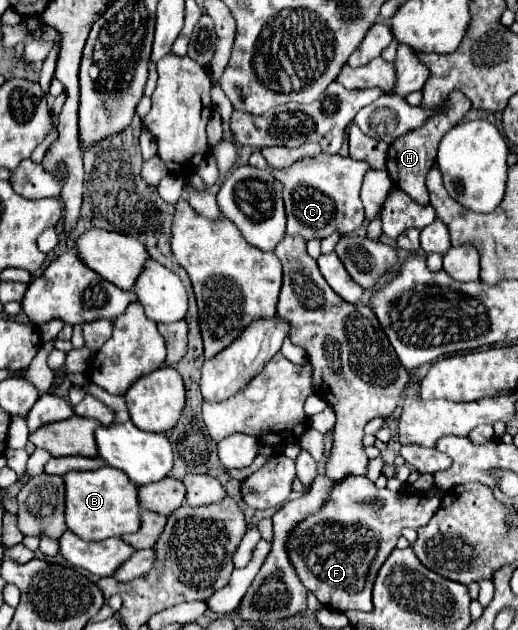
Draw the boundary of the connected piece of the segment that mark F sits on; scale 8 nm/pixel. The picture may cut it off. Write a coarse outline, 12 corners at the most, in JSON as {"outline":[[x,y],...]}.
{"outline":[[347,475],[287,539],[303,585],[371,611],[379,567],[431,493]]}

